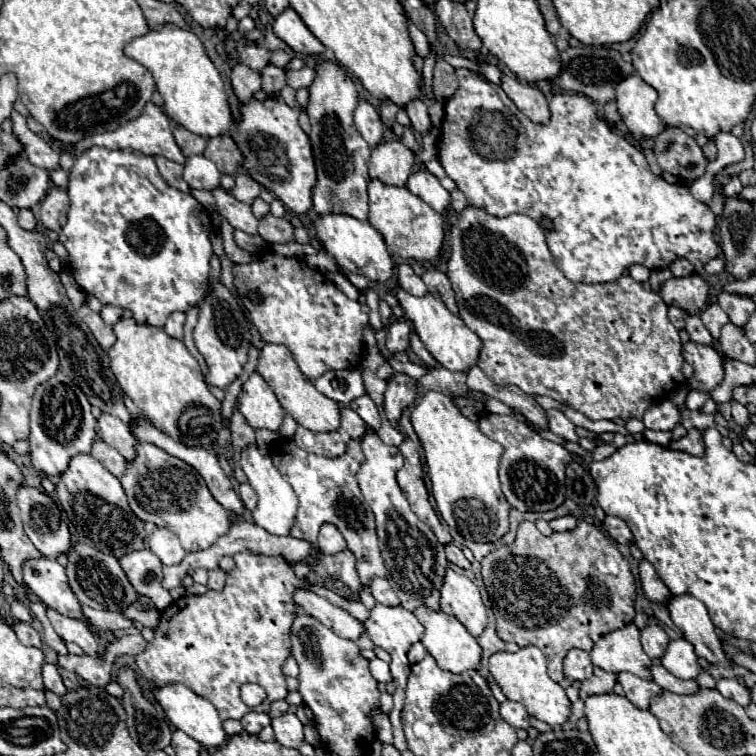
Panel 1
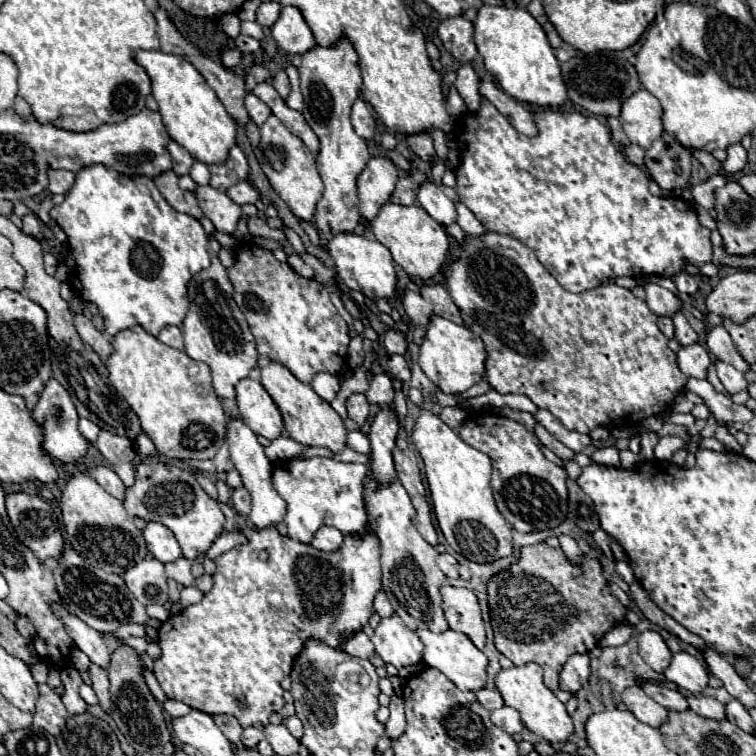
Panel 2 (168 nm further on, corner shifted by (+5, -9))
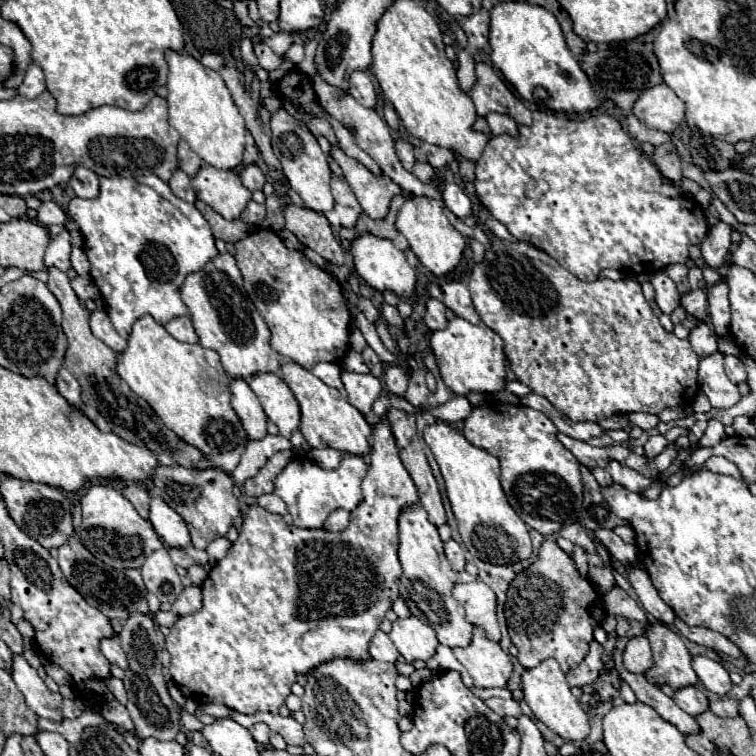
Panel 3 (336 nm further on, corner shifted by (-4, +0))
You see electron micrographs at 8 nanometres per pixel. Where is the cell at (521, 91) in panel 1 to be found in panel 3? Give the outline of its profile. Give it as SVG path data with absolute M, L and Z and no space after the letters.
M477 63L475 73L477 81L473 85L473 103L477 107L477 115L497 111L515 119L517 125L531 125L531 111L509 91L491 65Z

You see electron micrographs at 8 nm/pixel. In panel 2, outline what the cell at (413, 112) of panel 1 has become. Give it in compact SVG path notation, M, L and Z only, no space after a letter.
M418 132L418 134L410 134L406 138L406 144L422 158L422 160L432 160L434 158L434 146L432 146L432 138L428 132Z

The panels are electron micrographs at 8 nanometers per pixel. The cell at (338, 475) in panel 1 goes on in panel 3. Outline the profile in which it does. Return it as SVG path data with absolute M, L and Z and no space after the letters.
M347 455L347 457L343 457L343 459L341 459L341 467L337 467L337 469L333 469L333 471L327 471L327 469L319 467L315 461L311 461L311 459L307 459L307 457L297 457L297 459L293 459L293 461L277 475L273 493L279 495L279 497L287 503L287 511L293 515L293 525L295 525L295 527L319 529L319 527L323 527L325 519L329 517L329 513L331 513L333 509L343 507L343 509L347 509L347 511L353 511L353 509L359 505L359 501L361 501L361 481L363 481L363 477L365 477L365 473L367 473L367 467L369 467L369 465L367 465L367 459L357 457L357 455Z

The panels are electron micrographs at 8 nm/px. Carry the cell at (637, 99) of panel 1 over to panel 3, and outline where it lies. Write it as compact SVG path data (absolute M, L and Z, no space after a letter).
M665 83L647 89L633 105L633 115L651 129L673 133L685 121L685 103Z

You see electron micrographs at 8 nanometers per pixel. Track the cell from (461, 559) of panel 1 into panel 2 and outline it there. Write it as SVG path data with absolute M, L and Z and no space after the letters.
M440 554L438 556L438 566L448 578L458 578L458 562L450 554Z

